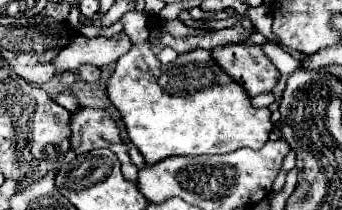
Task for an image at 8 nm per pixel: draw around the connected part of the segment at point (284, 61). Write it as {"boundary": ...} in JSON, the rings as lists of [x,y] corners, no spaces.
{"boundary":[[[275,42],[263,44],[263,50],[265,50],[265,54],[269,54],[271,62],[273,62],[273,64],[281,70],[281,74],[285,74],[285,76],[289,76],[289,74],[293,74],[293,72],[297,72],[297,70],[301,68],[301,64],[299,64],[291,54],[283,52]]]}

